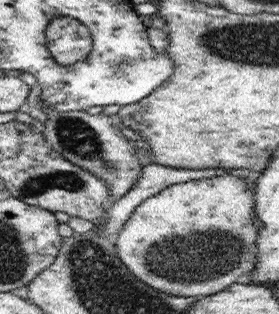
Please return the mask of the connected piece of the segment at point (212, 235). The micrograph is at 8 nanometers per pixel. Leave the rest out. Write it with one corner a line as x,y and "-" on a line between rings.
230,171
196,181
170,185
141,202
130,215
122,231
114,238
120,261
138,280
171,296
211,296
234,283
248,284
256,267
256,240
260,230
254,214
255,188

